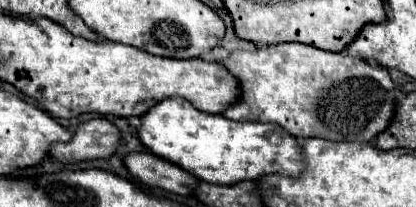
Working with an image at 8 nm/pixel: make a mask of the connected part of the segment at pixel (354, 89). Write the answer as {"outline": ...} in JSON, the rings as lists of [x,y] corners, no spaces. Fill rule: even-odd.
{"outline":[[[278,43],[278,45],[266,45],[260,47],[256,51],[234,51],[230,53],[230,57],[218,61],[228,73],[232,73],[238,79],[238,89],[240,89],[240,97],[236,103],[232,103],[226,111],[222,111],[222,115],[226,119],[234,119],[234,121],[262,121],[262,123],[278,123],[280,127],[284,127],[292,137],[322,137],[322,139],[330,139],[330,141],[372,141],[378,133],[382,133],[386,129],[386,125],[390,123],[390,115],[394,115],[394,105],[396,105],[396,83],[390,79],[388,69],[384,67],[370,67],[366,61],[358,59],[358,57],[350,57],[350,55],[342,55],[342,53],[332,53],[332,51],[322,51],[316,49],[312,45],[304,45],[304,43]]]}

